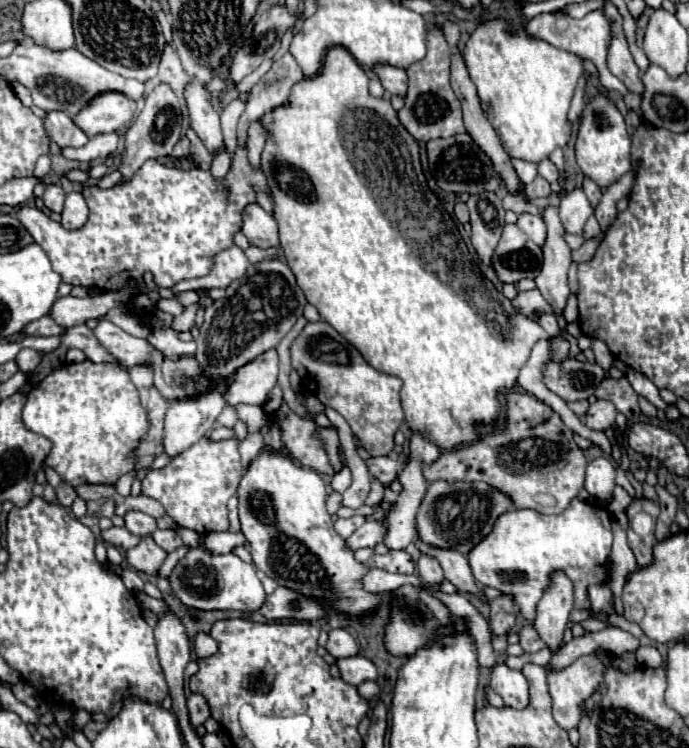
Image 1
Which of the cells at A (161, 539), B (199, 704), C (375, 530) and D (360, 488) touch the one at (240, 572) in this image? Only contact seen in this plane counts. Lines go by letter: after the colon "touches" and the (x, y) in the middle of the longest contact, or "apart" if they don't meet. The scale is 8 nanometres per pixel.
A: touches (179, 535)
B: apart
C: apart
D: apart

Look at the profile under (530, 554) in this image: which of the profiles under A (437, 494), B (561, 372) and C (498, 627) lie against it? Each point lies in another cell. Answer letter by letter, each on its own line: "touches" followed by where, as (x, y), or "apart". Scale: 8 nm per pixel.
A: touches (490, 531)
B: apart
C: touches (513, 601)

